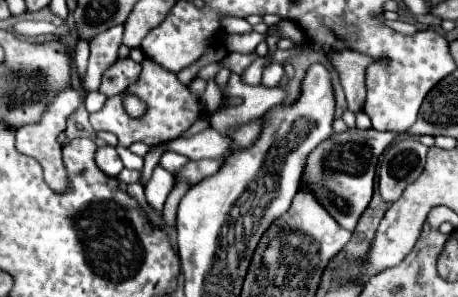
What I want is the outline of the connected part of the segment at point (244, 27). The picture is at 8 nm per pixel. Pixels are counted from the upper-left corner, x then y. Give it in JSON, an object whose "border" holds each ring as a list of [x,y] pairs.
{"border":[[[229,16],[221,18],[221,28],[227,34],[247,34],[247,32],[253,30],[253,26],[247,20],[243,20],[243,18],[229,18]]]}

